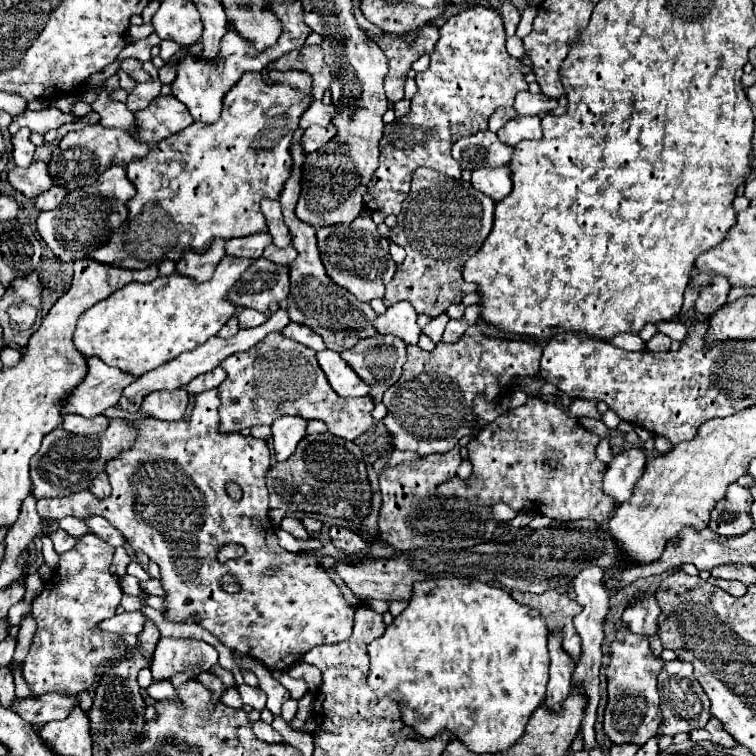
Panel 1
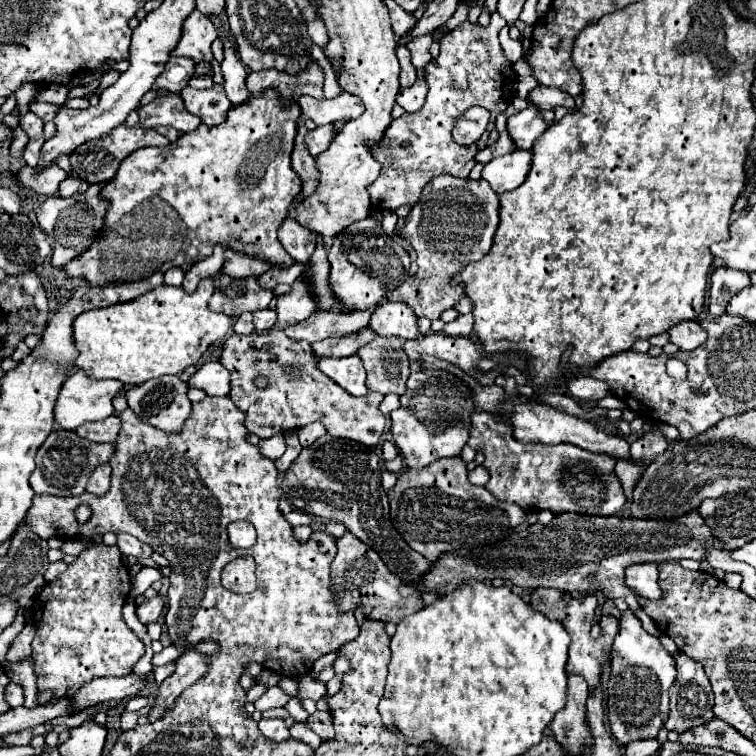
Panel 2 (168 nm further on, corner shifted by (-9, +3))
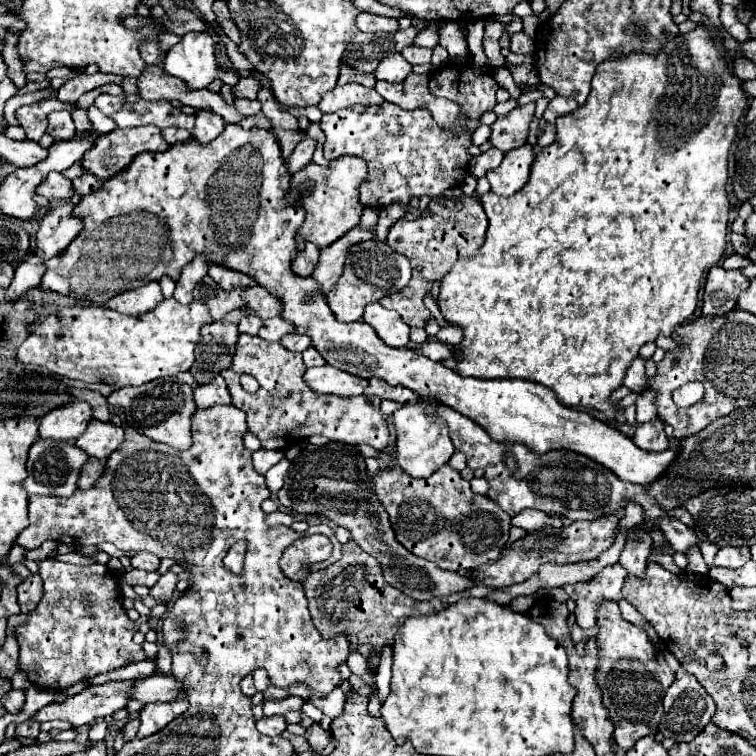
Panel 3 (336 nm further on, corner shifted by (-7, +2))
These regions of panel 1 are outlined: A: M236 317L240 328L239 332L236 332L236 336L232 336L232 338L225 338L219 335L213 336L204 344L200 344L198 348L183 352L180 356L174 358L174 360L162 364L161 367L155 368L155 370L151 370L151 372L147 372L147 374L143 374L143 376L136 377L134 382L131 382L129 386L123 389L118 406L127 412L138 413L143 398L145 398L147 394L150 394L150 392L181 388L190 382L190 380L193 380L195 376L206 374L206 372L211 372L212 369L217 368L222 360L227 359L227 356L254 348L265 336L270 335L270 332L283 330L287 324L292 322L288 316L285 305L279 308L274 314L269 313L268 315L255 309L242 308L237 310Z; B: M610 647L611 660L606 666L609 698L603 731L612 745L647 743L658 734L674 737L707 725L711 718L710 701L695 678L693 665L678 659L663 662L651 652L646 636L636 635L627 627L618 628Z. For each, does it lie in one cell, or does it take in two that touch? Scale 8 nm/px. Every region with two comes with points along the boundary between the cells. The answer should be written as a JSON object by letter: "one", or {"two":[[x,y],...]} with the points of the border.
{"A":{"two":[[268,315],[266,320],[259,325],[240,329]]},"B":{"two":[[664,662],[656,678],[661,712],[661,720],[657,729],[659,733]]}}

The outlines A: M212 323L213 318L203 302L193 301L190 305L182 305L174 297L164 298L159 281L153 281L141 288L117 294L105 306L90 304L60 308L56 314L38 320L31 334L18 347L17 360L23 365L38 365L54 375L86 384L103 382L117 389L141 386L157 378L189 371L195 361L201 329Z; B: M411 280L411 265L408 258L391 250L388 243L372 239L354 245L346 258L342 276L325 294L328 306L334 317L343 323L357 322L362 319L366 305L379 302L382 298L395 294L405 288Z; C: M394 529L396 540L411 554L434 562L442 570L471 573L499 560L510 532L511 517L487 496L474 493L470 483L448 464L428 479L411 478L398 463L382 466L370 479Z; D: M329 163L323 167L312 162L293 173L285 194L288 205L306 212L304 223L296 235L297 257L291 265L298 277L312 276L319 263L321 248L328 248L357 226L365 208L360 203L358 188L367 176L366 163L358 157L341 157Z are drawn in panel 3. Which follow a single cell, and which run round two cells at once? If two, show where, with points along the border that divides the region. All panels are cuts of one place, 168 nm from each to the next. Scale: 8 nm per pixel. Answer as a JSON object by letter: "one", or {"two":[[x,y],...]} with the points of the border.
{"A":{"two":[[165,299],[143,314],[129,314],[104,306]]},"B":"one","C":"one","D":{"two":[[320,249],[308,241],[302,250],[297,251]]}}

